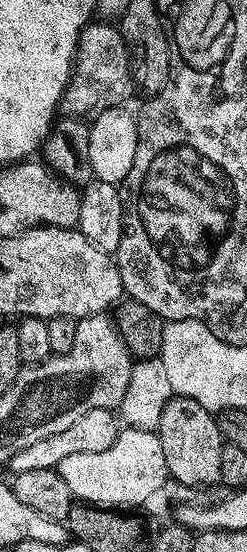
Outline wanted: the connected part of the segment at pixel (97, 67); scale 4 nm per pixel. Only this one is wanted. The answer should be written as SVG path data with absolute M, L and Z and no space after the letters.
M98 20L88 22L79 34L75 64L61 103L62 113L67 116L91 116L100 110L113 110L127 104L131 93L136 93L136 90L133 54L122 29Z

